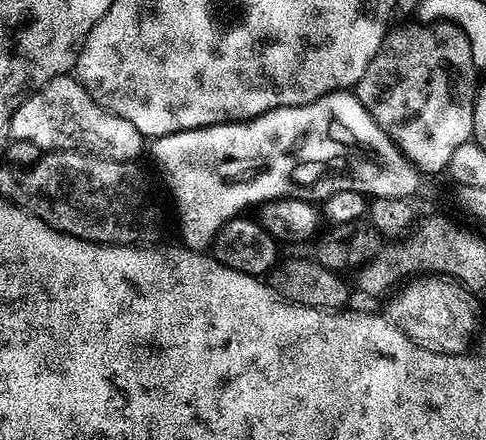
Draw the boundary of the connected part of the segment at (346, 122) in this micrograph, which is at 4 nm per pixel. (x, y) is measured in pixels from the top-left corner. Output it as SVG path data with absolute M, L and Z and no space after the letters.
M353 91L333 92L328 96L322 96L316 102L311 104L301 104L301 106L292 106L291 108L277 108L271 112L266 112L262 116L257 116L255 120L237 120L235 124L213 124L207 128L193 128L184 130L176 134L159 136L149 145L148 152L154 155L156 163L162 167L162 172L166 175L166 184L170 187L170 192L174 195L174 204L178 207L178 224L182 227L181 243L192 252L205 253L213 245L218 232L230 220L237 220L243 215L245 208L251 210L257 209L269 200L308 200L311 202L324 202L332 194L340 190L356 190L362 196L367 198L374 197L374 184L366 184L366 136L382 136L382 144L387 144L390 139L384 130L364 110L364 106L358 101L357 95Z

